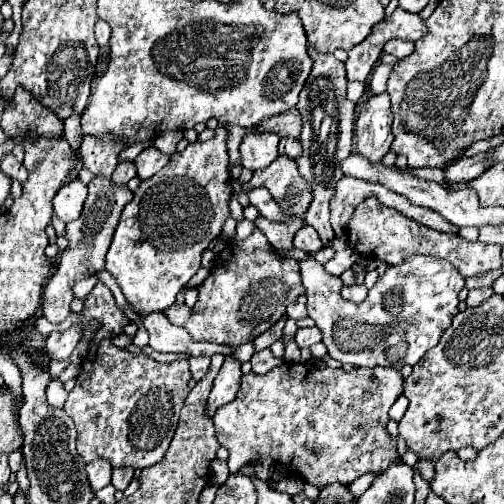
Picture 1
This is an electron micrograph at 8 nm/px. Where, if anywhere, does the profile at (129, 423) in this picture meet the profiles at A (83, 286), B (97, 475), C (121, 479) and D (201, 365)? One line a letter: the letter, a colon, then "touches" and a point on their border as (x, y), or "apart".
A: touches (90, 291)
B: touches (101, 459)
C: touches (124, 467)
D: touches (189, 368)

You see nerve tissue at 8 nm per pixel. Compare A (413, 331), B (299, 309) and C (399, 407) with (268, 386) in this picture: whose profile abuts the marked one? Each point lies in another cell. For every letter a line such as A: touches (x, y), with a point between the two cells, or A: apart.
A: touches (379, 365)
B: apart
C: touches (392, 405)

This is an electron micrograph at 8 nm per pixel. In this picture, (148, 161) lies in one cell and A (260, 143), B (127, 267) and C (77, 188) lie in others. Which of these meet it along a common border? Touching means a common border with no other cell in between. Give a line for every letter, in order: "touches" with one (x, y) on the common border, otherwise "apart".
A: apart
B: touches (158, 171)
C: apart

